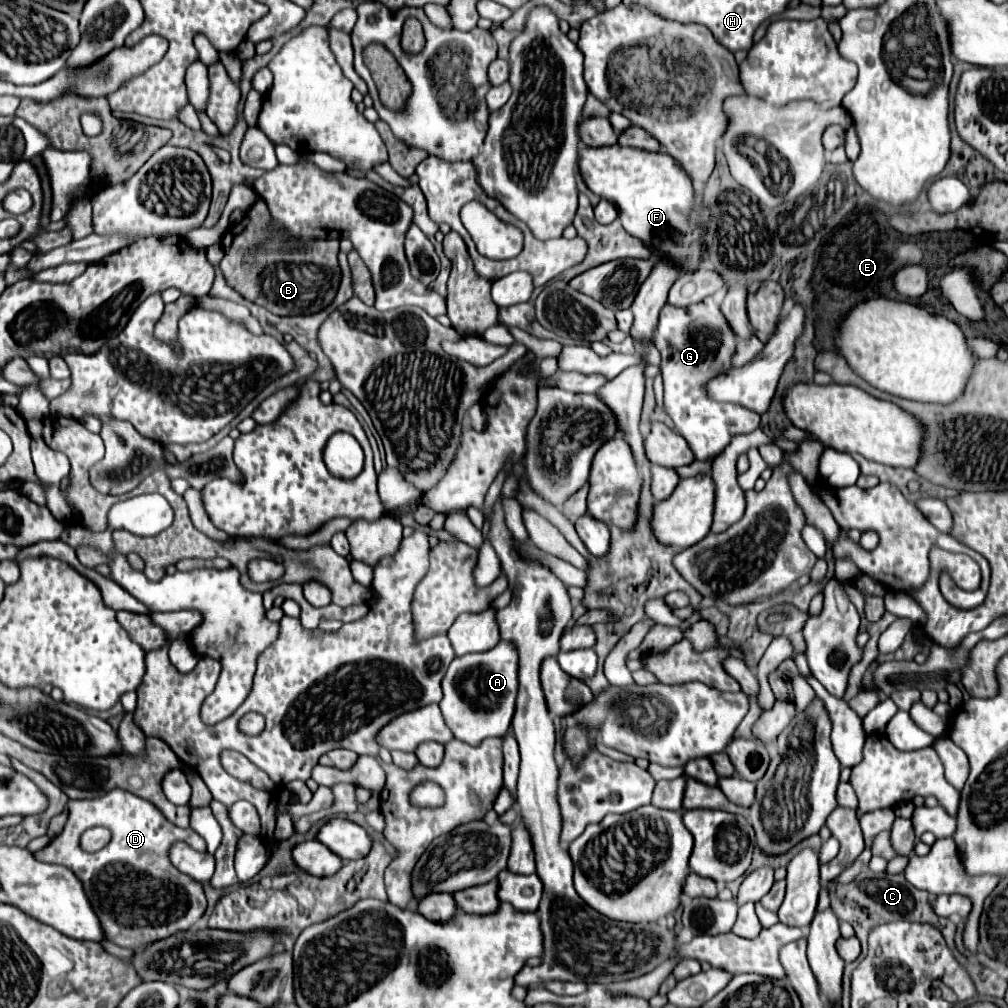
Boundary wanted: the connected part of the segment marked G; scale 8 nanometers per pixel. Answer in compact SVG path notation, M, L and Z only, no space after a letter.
M710 296L698 304L686 308L674 308L666 304L660 312L660 322L654 334L654 346L662 354L662 378L664 378L664 406L672 418L680 436L686 438L696 460L716 456L738 434L754 432L760 426L760 414L742 404L716 402L706 396L706 384L714 376L726 374L732 368L732 356L736 354L734 330L722 316L720 304Z

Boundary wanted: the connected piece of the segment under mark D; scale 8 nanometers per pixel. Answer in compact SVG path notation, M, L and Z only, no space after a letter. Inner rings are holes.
M114 788L92 800L70 800L68 810L70 818L62 834L34 856L42 862L66 866L80 878L110 942L130 950L144 950L158 940L188 930L202 918L206 910L202 884L182 874L170 862L174 842L186 842L198 852L206 850L206 842L192 828L170 824L154 804L122 788ZM94 826L108 828L112 842L104 850L84 852L80 848L80 836L86 828Z

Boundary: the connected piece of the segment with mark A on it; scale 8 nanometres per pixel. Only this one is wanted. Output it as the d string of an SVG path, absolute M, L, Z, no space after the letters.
M500 640L492 650L454 658L442 678L444 698L440 710L454 738L476 746L484 738L504 736L514 716L518 696L518 650L514 642Z

